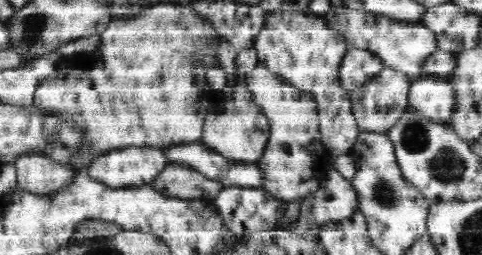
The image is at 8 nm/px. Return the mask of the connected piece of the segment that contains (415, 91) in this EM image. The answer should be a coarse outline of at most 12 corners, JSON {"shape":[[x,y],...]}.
{"shape":[[418,77],[408,104],[434,123],[457,109],[446,77]]}

